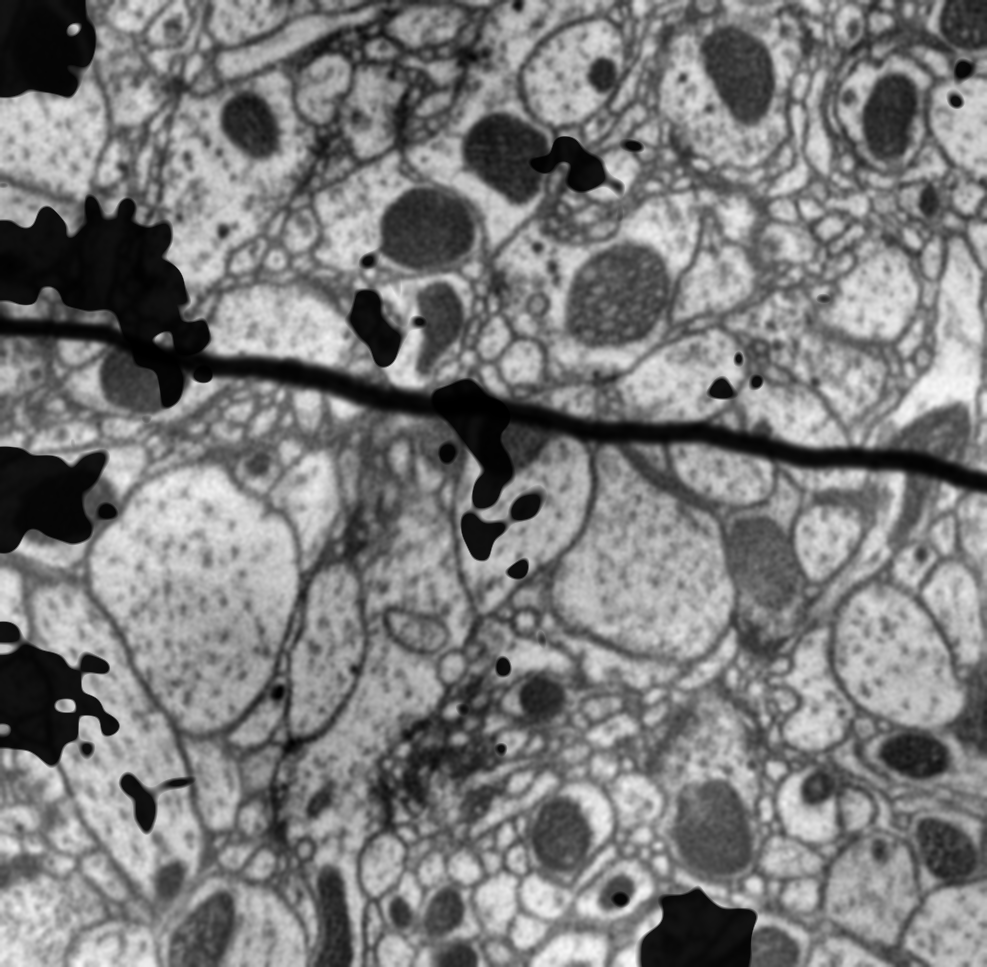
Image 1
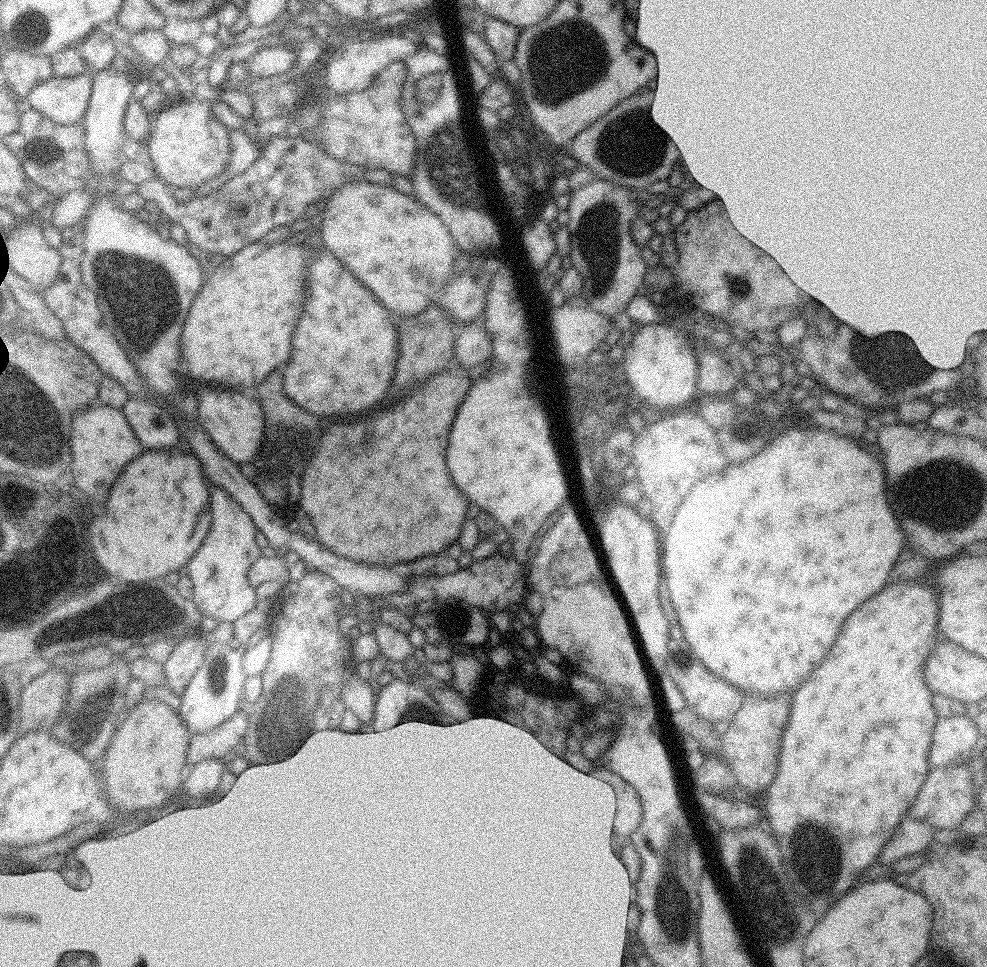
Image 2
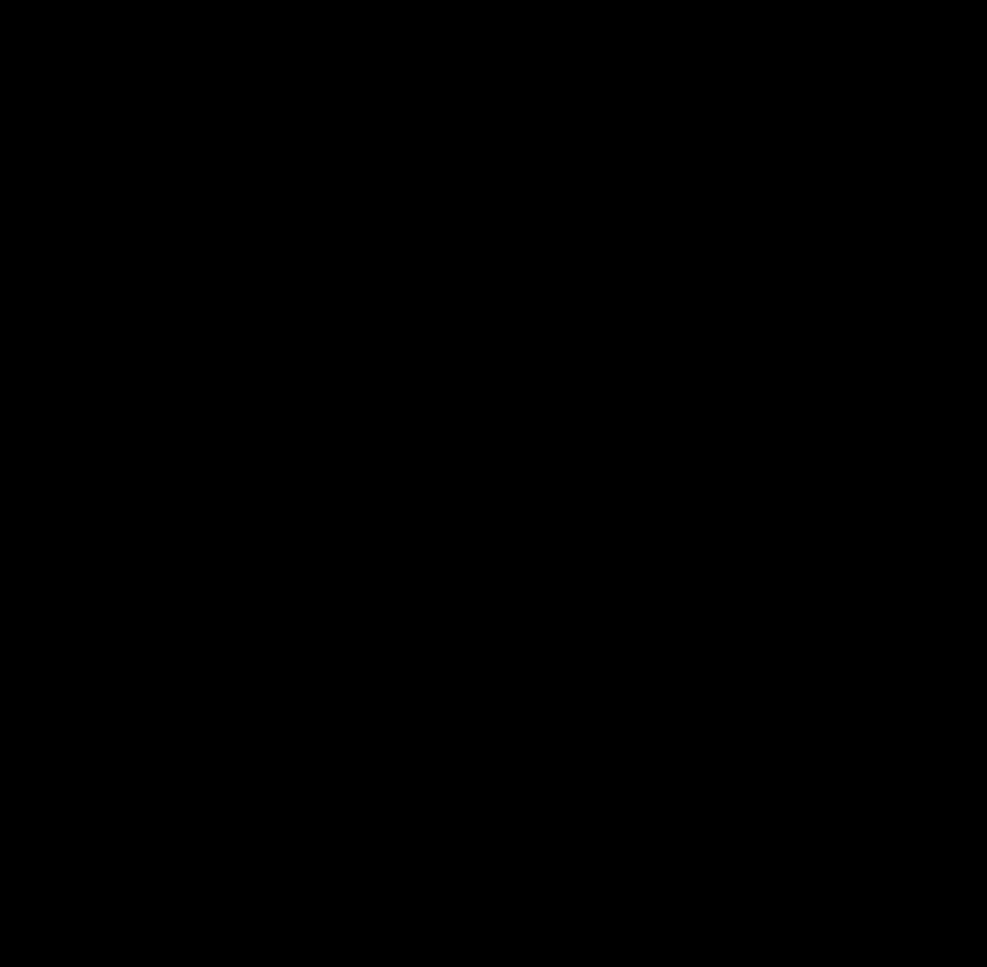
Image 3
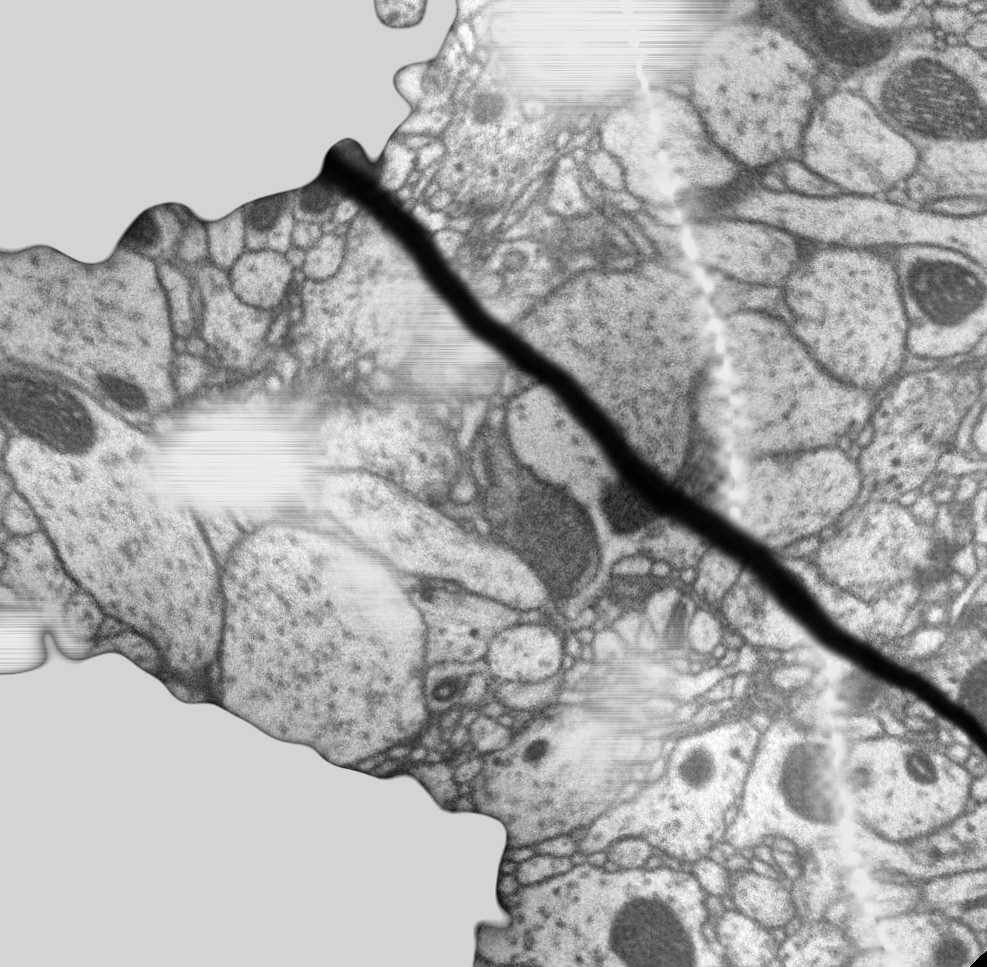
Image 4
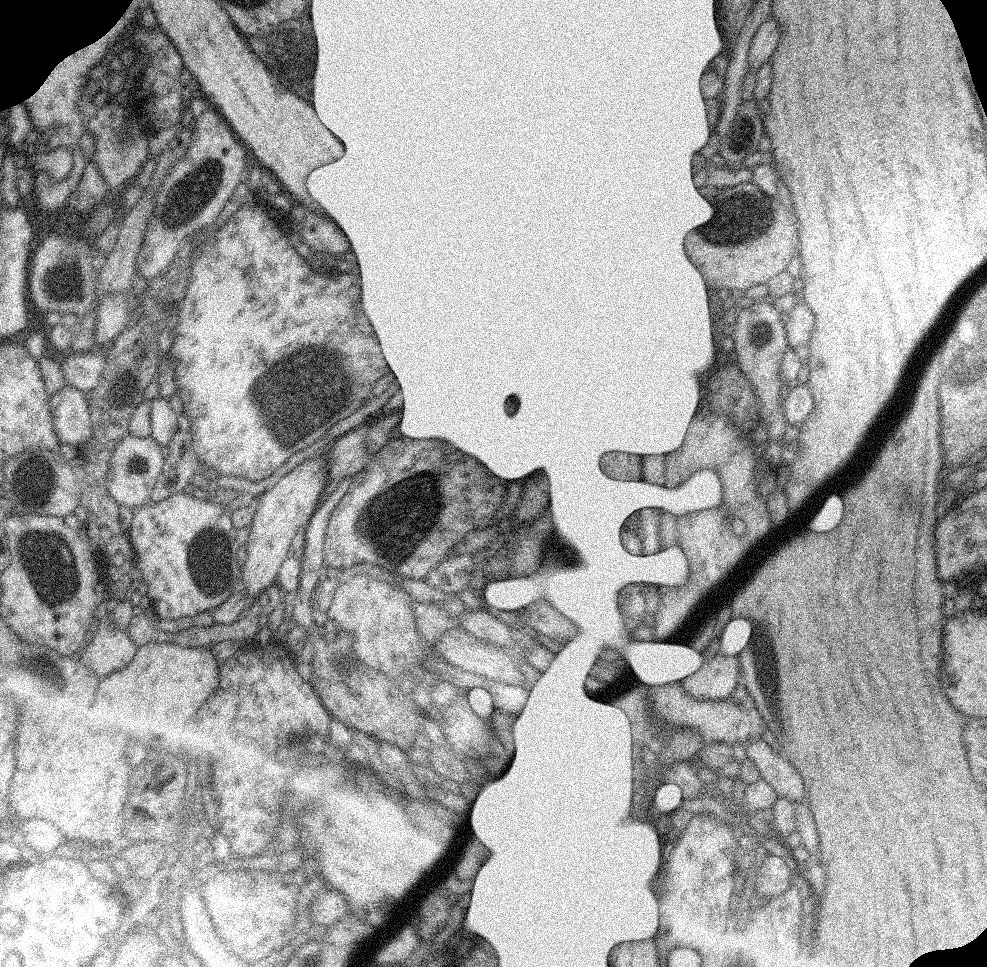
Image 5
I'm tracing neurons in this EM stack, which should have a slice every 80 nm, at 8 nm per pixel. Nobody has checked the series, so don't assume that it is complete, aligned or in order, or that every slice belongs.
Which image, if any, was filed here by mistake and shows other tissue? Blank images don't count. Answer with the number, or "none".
5

